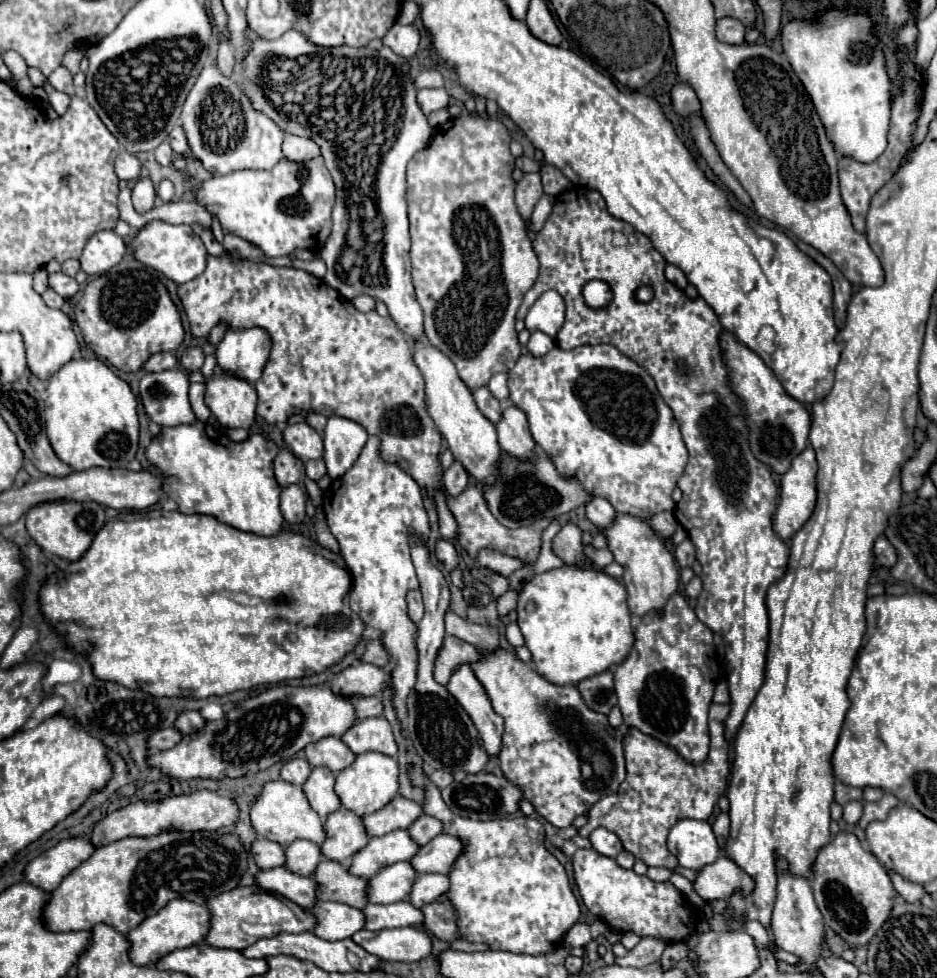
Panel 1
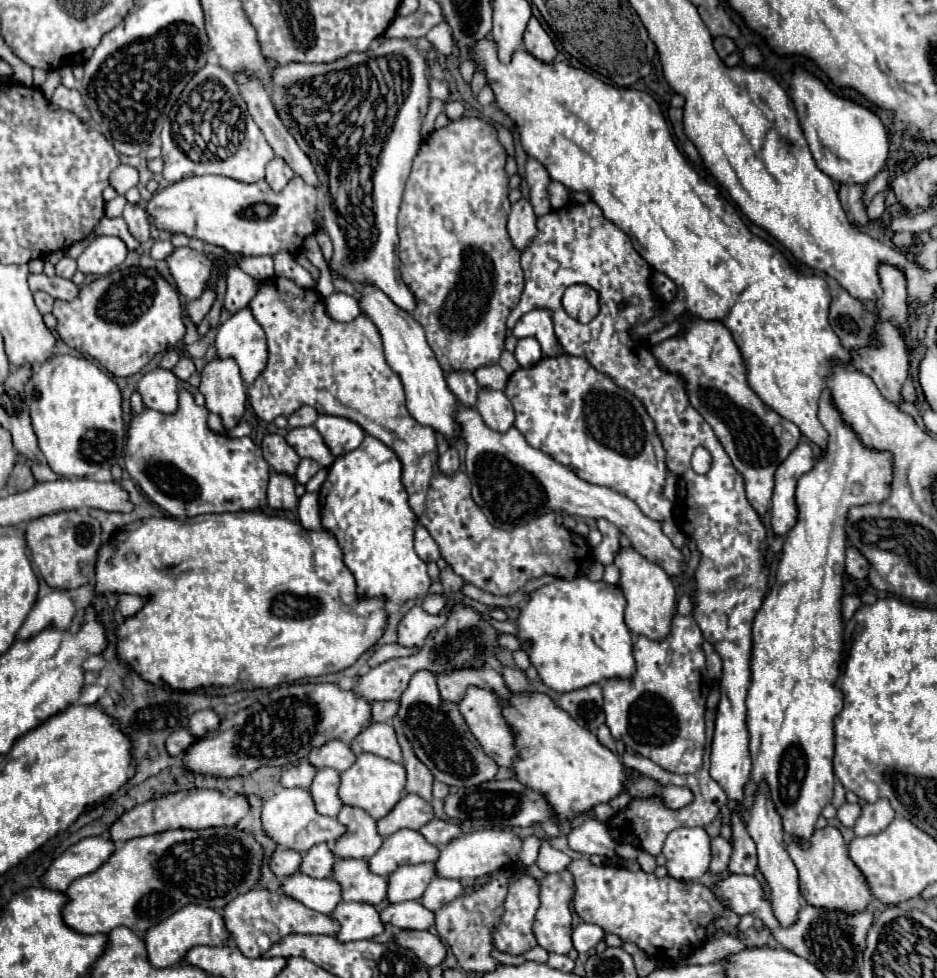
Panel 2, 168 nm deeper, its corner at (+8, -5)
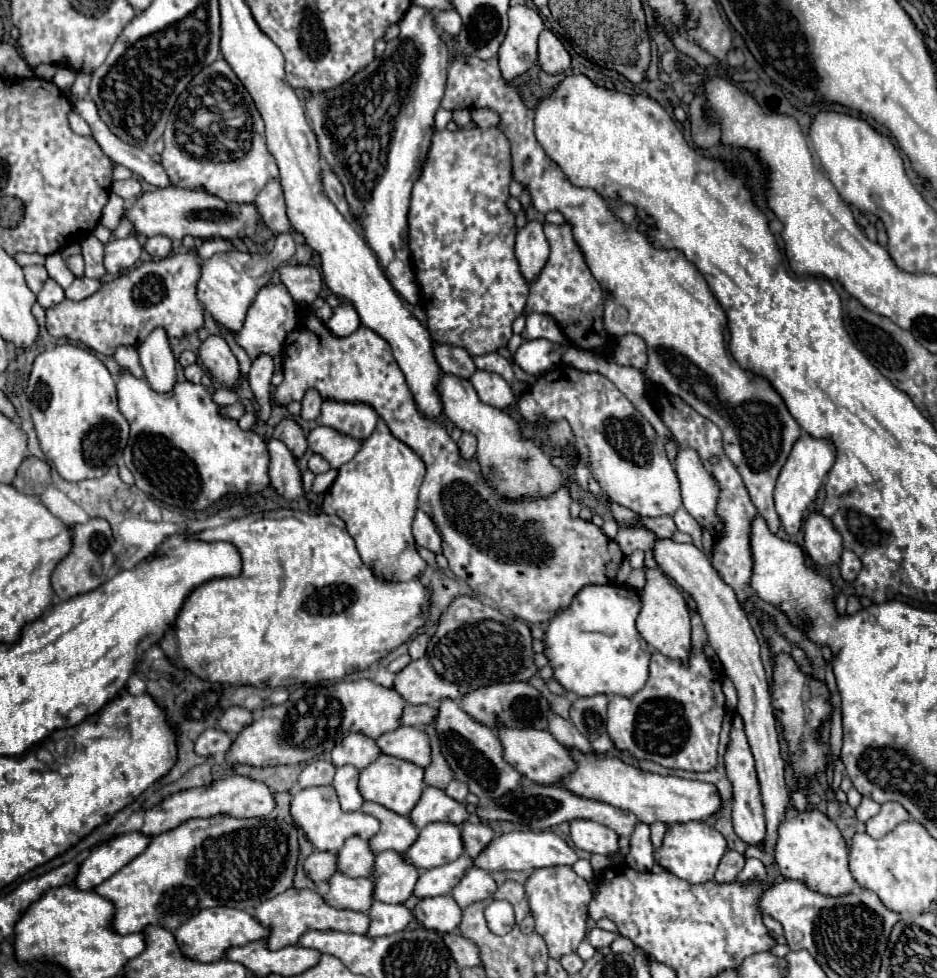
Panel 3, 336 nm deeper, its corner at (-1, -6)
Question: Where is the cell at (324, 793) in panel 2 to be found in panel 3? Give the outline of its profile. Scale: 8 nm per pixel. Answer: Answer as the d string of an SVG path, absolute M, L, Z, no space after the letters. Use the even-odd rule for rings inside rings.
M339 766L335 772L335 778L331 782L331 786L337 792L341 810L345 810L345 812L357 812L363 804L363 798L357 790L357 776L359 776L359 770L355 770L351 766Z

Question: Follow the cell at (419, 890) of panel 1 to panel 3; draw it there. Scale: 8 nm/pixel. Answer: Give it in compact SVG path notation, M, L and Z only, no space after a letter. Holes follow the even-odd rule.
M469 868L459 884L451 890L451 896L459 904L459 908L465 908L467 904L491 898L495 888L497 884L489 872L483 872L481 868Z

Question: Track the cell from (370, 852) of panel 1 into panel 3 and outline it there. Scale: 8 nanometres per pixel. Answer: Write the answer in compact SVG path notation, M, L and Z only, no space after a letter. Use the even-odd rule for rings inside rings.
M435 822L421 828L417 840L401 856L407 864L419 870L427 870L457 860L461 854L463 842L459 836L459 828L455 824Z

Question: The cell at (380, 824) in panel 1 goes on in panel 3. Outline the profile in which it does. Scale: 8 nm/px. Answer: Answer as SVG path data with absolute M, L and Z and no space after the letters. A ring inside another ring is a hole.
M425 788L421 794L421 800L415 804L415 808L409 812L409 820L415 828L423 828L433 822L449 822L449 824L461 824L467 820L467 810L461 802L449 798L439 788Z

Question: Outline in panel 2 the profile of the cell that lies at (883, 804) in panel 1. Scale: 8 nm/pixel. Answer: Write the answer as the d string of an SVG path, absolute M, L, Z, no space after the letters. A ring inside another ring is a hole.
M878 799L876 803L864 803L862 815L854 825L854 833L858 837L882 833L892 823L892 819L894 819L894 809L890 807L890 803L886 803L886 799Z

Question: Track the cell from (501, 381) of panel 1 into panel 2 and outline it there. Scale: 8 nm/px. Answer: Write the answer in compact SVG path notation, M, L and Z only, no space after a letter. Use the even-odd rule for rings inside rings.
M496 363L496 365L486 365L486 367L478 367L474 371L478 385L480 387L488 387L488 389L504 389L508 383L508 373Z

